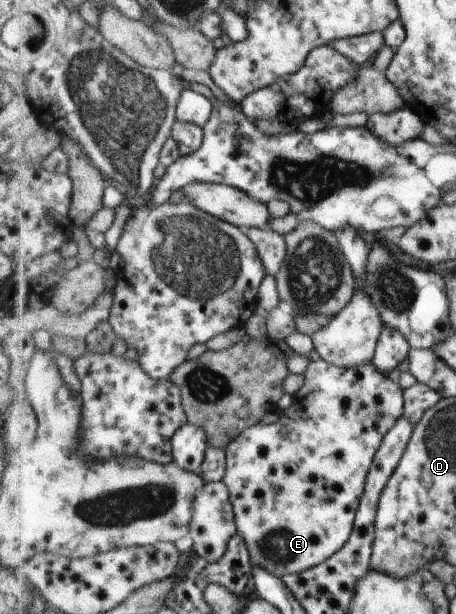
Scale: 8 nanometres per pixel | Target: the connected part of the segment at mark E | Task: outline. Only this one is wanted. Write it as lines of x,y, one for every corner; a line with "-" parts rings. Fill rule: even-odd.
320,358
316,362
310,363
304,374
305,382
302,389
292,396
291,405
280,413
280,418
277,422
268,425
260,422
252,426
234,439
225,449
227,453
227,468
223,482
231,491
231,500
235,505
239,534
247,541
251,562
254,566
265,567
268,571
281,578
286,574
299,574
303,571
311,570
322,562
326,562
327,559
330,559
346,545
355,530
355,519
359,511
360,502
363,499
368,474
375,463
376,454
380,446
383,445
383,439
387,433
403,417
405,408
402,387
398,383
394,383
392,379
389,379
373,363
364,364
359,368
345,368

